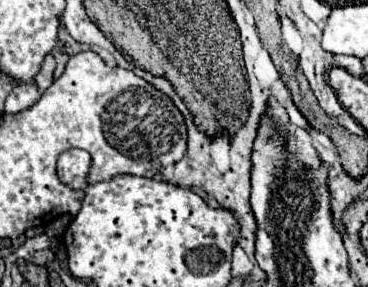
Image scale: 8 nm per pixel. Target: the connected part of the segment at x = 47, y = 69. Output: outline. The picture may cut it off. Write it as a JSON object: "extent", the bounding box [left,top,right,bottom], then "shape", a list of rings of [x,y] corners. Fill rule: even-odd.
{"extent":[35,54,55,94],"shape":[[[49,54],[49,56],[45,56],[45,62],[43,62],[39,74],[35,76],[35,82],[37,82],[41,94],[53,84],[53,80],[55,80],[55,78],[53,78],[53,72],[55,72],[55,58]]]}

